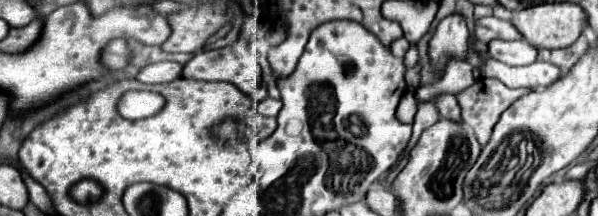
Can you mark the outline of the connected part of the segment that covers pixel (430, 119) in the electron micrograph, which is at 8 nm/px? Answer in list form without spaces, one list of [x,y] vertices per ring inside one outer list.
[[[417,101],[417,113],[414,118],[414,123],[412,126],[412,136],[411,139],[406,147],[406,149],[401,153],[400,157],[398,158],[397,163],[388,171],[386,172],[383,177],[386,177],[390,172],[392,172],[399,162],[407,156],[410,151],[413,149],[414,145],[418,142],[421,134],[424,130],[428,129],[438,121],[440,117],[438,109],[436,106],[431,102],[421,102]]]

